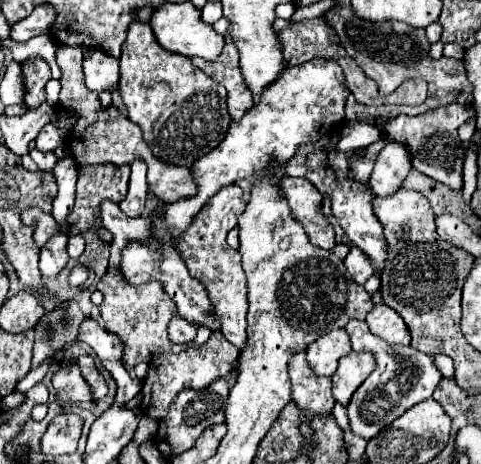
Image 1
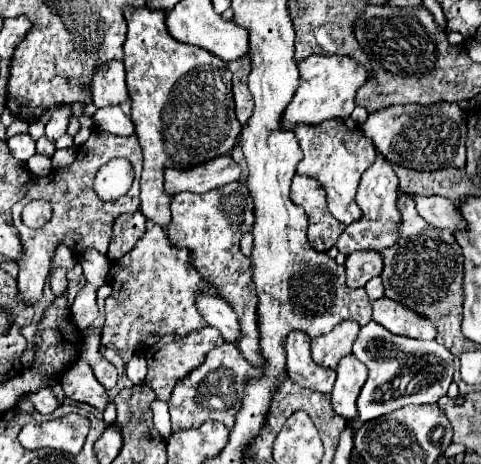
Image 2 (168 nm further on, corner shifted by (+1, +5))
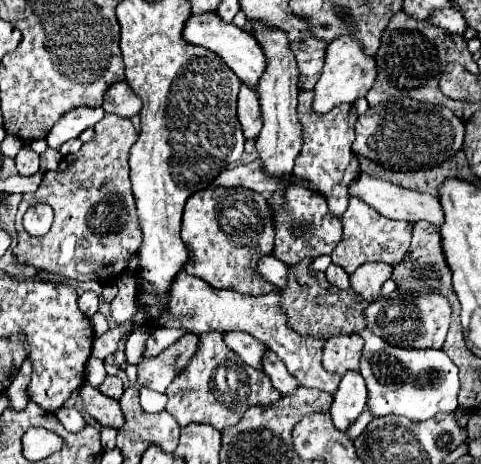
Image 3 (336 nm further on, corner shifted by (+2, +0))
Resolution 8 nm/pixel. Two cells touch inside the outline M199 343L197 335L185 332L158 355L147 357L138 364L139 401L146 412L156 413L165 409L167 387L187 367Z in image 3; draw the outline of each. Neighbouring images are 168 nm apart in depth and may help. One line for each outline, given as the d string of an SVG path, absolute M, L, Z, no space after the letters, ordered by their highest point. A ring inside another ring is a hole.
M185 332L158 355L142 360L138 364L137 385L165 394L167 387L194 357L199 343L197 335Z
M138 386L138 388L139 401L146 412L156 413L165 409L167 396L164 393L158 393L157 391L152 391L152 389L147 389L143 386Z

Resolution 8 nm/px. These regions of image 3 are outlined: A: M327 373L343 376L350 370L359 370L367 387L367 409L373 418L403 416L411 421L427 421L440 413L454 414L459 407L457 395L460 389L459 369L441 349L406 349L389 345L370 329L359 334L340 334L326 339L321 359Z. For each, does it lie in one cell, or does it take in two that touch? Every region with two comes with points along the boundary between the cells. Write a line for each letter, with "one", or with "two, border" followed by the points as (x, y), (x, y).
A: two, border (359, 333), (363, 341), (358, 362), (359, 369)

